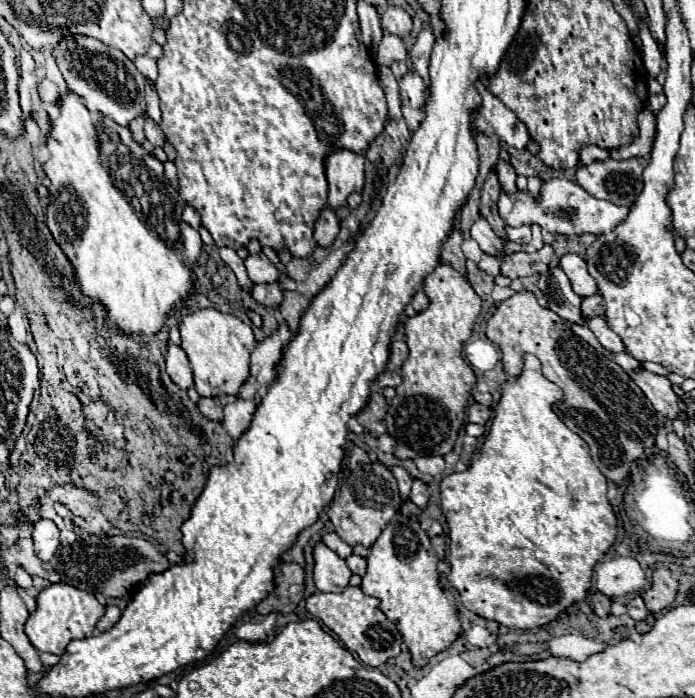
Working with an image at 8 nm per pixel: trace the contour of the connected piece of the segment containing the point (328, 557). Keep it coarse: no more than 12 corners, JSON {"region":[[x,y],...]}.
{"region":[[323,542],[315,546],[313,580],[321,592],[341,592],[351,570]]}

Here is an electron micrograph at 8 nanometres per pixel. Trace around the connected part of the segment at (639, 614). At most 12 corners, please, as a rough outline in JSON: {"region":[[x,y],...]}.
{"region":[[635,594],[627,602],[627,612],[633,620],[649,616],[643,598]]}

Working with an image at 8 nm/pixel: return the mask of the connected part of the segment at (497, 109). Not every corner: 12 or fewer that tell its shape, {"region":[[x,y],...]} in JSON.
{"region":[[479,80],[483,102],[473,126],[491,130],[513,148],[525,148],[525,124]]}

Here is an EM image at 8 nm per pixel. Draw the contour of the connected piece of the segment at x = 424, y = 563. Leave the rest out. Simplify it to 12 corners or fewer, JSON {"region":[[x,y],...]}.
{"region":[[397,512],[361,590],[397,624],[415,666],[451,646],[427,532]]}

